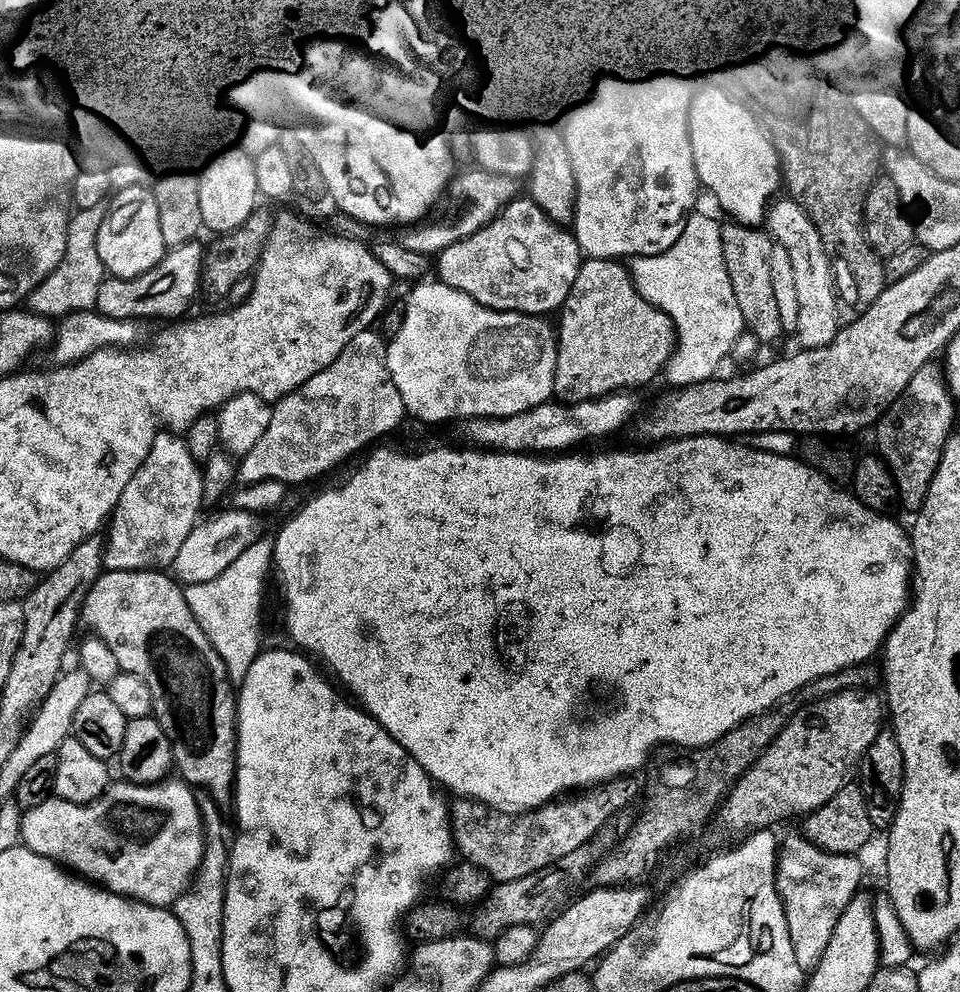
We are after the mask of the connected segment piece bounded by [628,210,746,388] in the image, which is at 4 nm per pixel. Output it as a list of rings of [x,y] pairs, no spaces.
[[[698,211],[685,217],[681,234],[666,251],[635,256],[628,264],[638,292],[663,310],[676,328],[677,344],[662,373],[674,388],[711,379],[746,328],[722,257],[721,221]]]

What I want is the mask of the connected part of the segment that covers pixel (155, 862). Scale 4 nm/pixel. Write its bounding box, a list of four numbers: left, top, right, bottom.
[20,778,204,908]

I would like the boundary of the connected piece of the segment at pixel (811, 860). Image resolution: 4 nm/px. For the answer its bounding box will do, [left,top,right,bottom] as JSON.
[776,831,864,974]

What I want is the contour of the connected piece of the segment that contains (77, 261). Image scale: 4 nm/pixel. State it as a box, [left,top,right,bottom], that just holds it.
[26,201,108,318]

